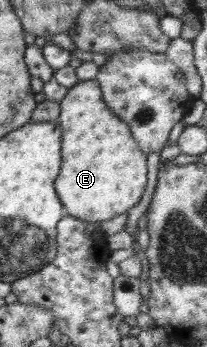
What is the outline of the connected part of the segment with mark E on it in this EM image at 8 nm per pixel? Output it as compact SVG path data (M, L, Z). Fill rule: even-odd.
M97 79L68 88L59 105L63 169L54 187L67 203L67 214L102 222L129 212L147 183L145 152L139 150L129 125L107 107Z

